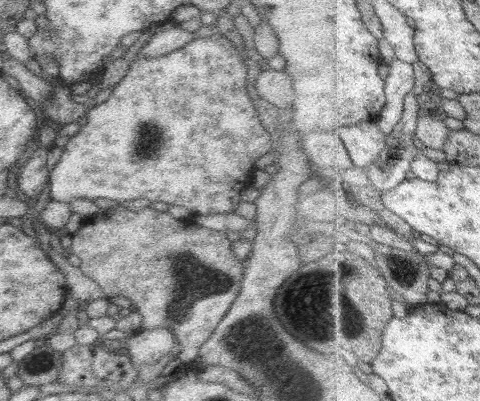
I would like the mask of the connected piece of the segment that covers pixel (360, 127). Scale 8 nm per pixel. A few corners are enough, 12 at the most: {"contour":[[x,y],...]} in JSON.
{"contour":[[378,124],[344,128],[347,151],[358,166],[370,166],[387,145]]}

